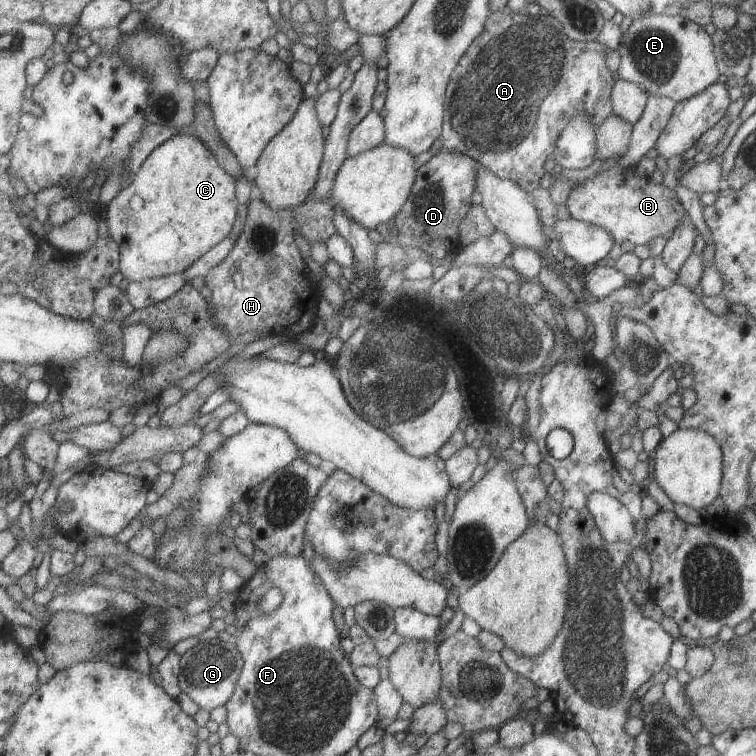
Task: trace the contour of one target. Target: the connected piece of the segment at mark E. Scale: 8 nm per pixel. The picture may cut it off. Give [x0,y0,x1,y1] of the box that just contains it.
[616,14,720,103]

